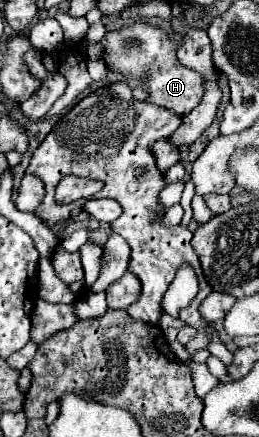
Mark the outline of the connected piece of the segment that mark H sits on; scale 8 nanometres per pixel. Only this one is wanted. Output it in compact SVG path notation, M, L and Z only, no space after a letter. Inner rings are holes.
M136 22L130 26L124 26L120 30L114 32L106 32L104 38L100 40L102 44L102 58L104 64L126 76L126 78L134 78L140 80L142 84L146 84L148 90L148 102L168 108L172 112L176 112L178 116L186 116L190 110L194 110L202 96L204 96L204 78L200 72L186 68L178 62L176 58L176 42L160 28L152 26L152 24L144 24L144 22ZM130 36L136 36L140 40L138 48L124 48L124 38L128 40Z

